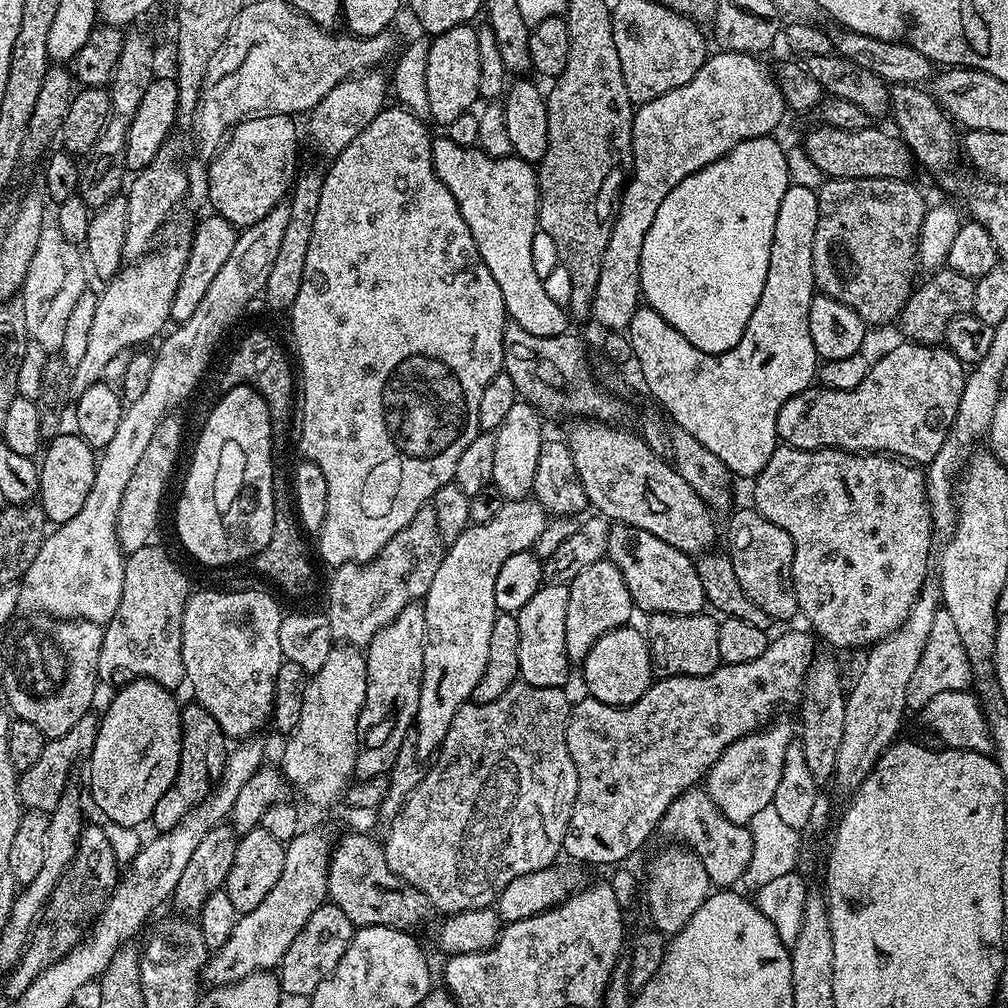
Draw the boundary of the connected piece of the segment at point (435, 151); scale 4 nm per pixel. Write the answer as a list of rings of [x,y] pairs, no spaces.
[[[447,134],[437,135],[432,142],[432,161],[438,178],[454,194],[458,202],[458,210],[462,218],[466,218],[466,226],[470,226],[470,234],[478,246],[478,254],[482,262],[494,274],[494,282],[498,282],[498,290],[502,290],[504,308],[509,314],[511,323],[522,326],[535,336],[563,336],[569,331],[570,316],[563,307],[556,305],[556,300],[548,296],[548,288],[540,281],[540,272],[536,269],[536,256],[532,253],[532,243],[538,237],[538,213],[540,211],[540,186],[538,172],[529,161],[511,154],[504,157],[492,157],[479,147],[463,148],[458,142],[450,142]]]

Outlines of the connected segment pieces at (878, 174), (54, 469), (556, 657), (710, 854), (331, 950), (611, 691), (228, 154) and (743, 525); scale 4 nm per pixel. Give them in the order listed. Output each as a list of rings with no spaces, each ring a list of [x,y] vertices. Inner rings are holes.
[[[820,124],[810,131],[802,147],[829,179],[856,180],[860,178],[909,179],[914,168],[914,157],[899,137],[869,126],[858,131],[839,130],[832,125]]]
[[[59,434],[53,437],[43,449],[44,461],[40,460],[38,464],[40,473],[38,503],[45,517],[56,526],[70,522],[70,518],[74,518],[74,514],[82,510],[82,506],[86,503],[86,494],[90,494],[94,486],[97,453],[79,434],[71,435]]]
[[[541,584],[538,594],[522,606],[520,612],[515,613],[518,622],[518,666],[520,667],[520,680],[530,686],[543,688],[564,688],[567,685],[568,655],[566,654],[566,605],[570,603],[570,594],[567,584]]]
[[[700,786],[688,788],[666,810],[660,821],[659,831],[668,836],[677,836],[683,847],[693,851],[700,857],[709,881],[721,889],[728,890],[739,885],[744,871],[750,866],[754,852],[754,838],[748,826],[735,824],[714,806],[710,794]]]
[[[325,902],[310,914],[310,922],[298,930],[298,938],[290,942],[290,950],[280,959],[278,965],[278,979],[280,982],[281,993],[288,996],[304,996],[310,998],[314,990],[323,980],[331,974],[338,966],[342,954],[350,946],[354,935],[354,925],[350,918],[346,916],[345,911],[341,910],[336,904]]]
[[[625,626],[610,630],[590,650],[584,659],[584,684],[588,687],[587,695],[598,702],[613,704],[619,708],[625,704],[633,704],[653,683],[654,669],[652,655],[648,653],[648,642],[643,631],[633,626]]]
[[[288,114],[248,117],[232,129],[224,147],[207,165],[211,211],[226,218],[237,230],[262,222],[289,195],[297,171],[296,124],[292,120]]]
[[[747,507],[736,511],[728,522],[726,548],[731,564],[739,585],[756,606],[761,607],[773,621],[788,620],[799,613],[792,588],[793,540],[786,530],[775,526],[755,507]]]

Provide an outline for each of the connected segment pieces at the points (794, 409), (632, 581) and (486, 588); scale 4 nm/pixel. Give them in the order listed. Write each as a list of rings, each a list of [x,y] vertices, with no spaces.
[[[900,342],[897,348],[890,349],[877,364],[875,361],[869,367],[866,378],[862,378],[854,390],[813,386],[805,392],[794,394],[794,398],[785,402],[778,414],[776,434],[790,448],[842,448],[846,452],[887,454],[917,466],[927,466],[938,450],[942,450],[956,420],[965,375],[965,364],[947,347]]]
[[[613,523],[608,529],[606,556],[614,566],[618,566],[618,570],[622,570],[622,578],[626,581],[626,590],[630,590],[632,603],[639,611],[641,608],[644,614],[661,612],[693,616],[696,612],[705,611],[702,581],[698,578],[693,557],[670,546],[670,542],[662,542],[662,538],[654,538],[654,534],[641,528]]]
[[[535,499],[509,500],[494,518],[490,518],[490,522],[472,524],[453,544],[447,545],[442,566],[438,566],[438,574],[434,574],[434,582],[430,582],[430,590],[422,600],[426,618],[424,673],[414,721],[417,754],[420,758],[426,758],[428,755],[431,757],[444,743],[450,730],[450,722],[454,722],[454,714],[458,714],[463,704],[472,700],[474,686],[478,686],[478,678],[482,678],[482,670],[486,670],[486,657],[490,651],[490,629],[494,626],[497,614],[494,582],[498,579],[498,570],[502,570],[510,554],[529,551],[538,534],[542,534],[542,530],[548,525],[548,521],[549,517],[544,508],[536,503]]]

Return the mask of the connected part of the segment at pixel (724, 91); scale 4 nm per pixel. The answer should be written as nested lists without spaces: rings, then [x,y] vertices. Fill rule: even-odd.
[[[717,51],[709,55],[688,84],[641,103],[632,118],[632,167],[612,222],[610,242],[602,254],[598,290],[594,290],[591,319],[624,332],[642,304],[640,263],[642,242],[662,198],[690,174],[722,158],[738,142],[775,133],[786,113],[779,83],[768,77],[755,55]]]

